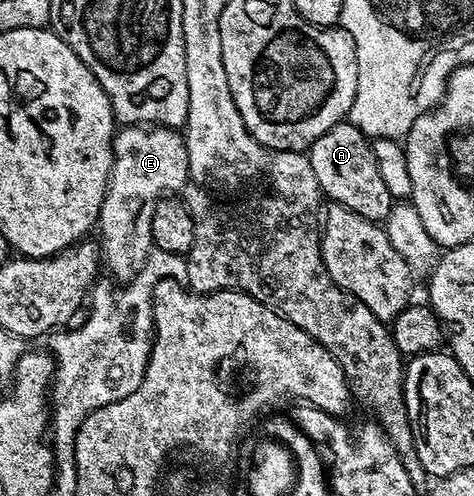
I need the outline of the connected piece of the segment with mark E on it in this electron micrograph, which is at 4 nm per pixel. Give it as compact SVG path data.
M122 126L117 129L114 138L114 161L110 167L108 186L104 194L104 202L100 206L96 225L96 232L102 235L102 240L100 239L101 263L104 265L105 271L107 268L115 276L115 278L113 277L115 281L129 282L133 280L138 275L138 271L146 265L146 259L150 257L154 248L152 214L158 200L167 194L181 193L187 187L189 180L188 150L181 131L161 126Z

